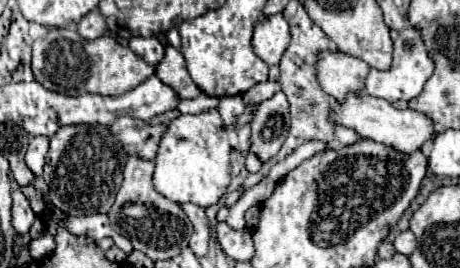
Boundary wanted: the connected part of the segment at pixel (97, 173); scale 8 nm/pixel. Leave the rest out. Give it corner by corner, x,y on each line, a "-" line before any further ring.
63,126
51,136
43,178
49,186
49,202
69,216
107,214
123,180
127,154
107,126

